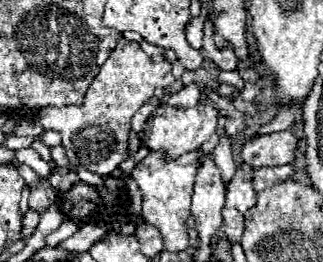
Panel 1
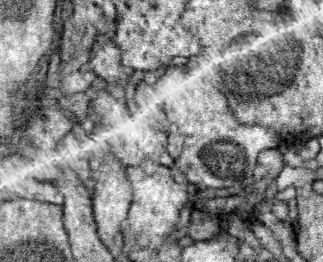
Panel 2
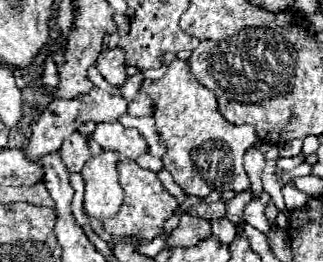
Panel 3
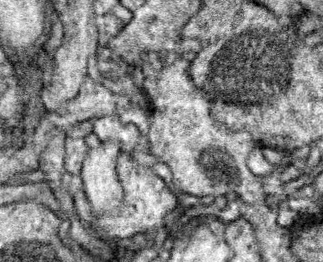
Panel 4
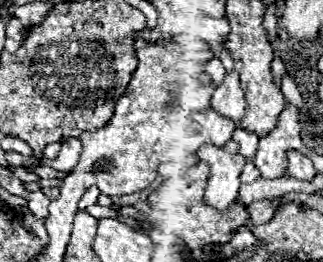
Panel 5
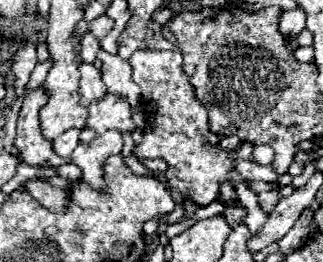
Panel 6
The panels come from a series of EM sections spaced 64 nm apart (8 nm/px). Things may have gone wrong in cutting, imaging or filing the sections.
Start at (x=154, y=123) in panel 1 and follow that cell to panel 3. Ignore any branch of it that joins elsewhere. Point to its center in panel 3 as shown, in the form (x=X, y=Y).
(x=112, y=137)

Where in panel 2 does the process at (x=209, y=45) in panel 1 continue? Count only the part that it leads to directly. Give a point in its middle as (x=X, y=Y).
(x=73, y=82)

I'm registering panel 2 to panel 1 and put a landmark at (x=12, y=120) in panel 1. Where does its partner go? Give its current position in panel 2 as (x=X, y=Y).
(x=309, y=139)

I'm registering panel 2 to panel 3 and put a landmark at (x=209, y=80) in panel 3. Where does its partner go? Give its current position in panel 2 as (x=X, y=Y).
(x=216, y=82)

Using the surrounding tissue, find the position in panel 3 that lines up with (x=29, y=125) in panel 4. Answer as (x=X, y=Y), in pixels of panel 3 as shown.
(x=27, y=124)

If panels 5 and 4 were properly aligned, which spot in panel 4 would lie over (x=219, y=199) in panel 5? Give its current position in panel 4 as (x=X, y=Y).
(x=101, y=192)

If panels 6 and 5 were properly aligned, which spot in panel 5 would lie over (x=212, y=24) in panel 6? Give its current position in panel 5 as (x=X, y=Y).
(x=107, y=20)

